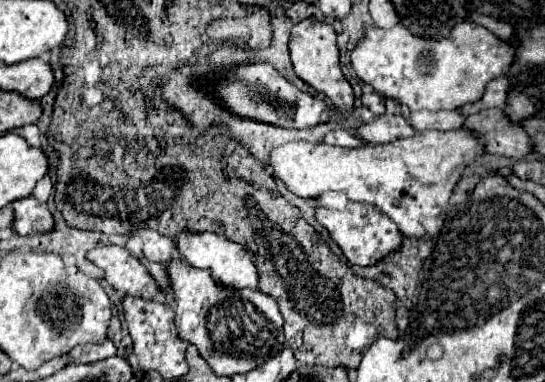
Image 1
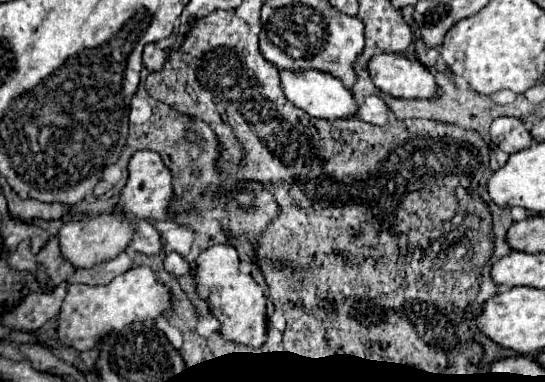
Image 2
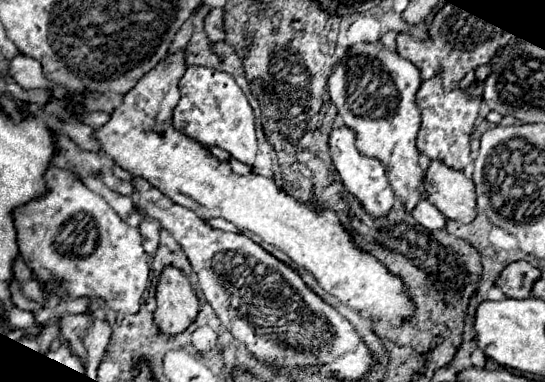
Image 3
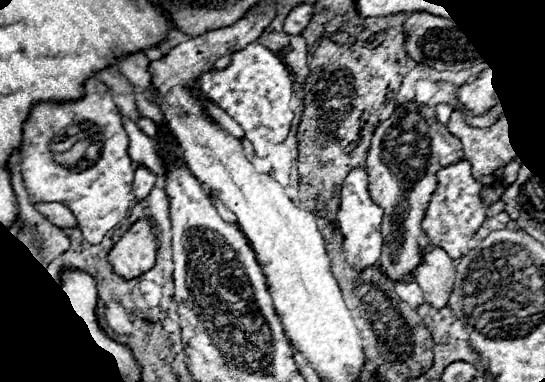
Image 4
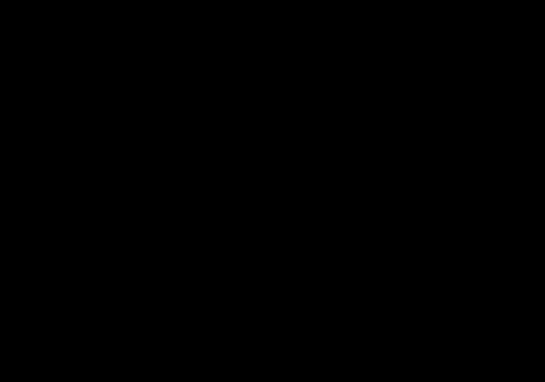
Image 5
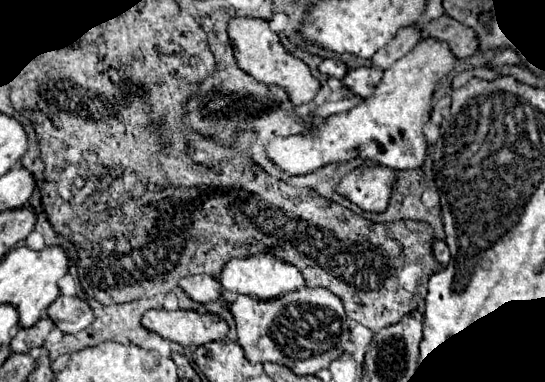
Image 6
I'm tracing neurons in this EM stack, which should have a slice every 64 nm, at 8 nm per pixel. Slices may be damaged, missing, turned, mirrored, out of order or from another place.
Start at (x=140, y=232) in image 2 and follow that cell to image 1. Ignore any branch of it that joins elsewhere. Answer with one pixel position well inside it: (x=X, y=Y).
(x=383, y=129)

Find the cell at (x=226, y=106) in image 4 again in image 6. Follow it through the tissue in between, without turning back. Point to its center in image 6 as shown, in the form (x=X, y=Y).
(x=370, y=188)

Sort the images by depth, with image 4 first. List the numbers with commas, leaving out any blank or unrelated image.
4, 3, 1, 6, 2

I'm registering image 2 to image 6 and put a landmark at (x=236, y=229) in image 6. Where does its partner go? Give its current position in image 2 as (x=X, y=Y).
(x=331, y=151)

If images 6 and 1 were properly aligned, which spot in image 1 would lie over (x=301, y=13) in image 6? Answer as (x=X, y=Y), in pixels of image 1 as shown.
(x=375, y=43)

